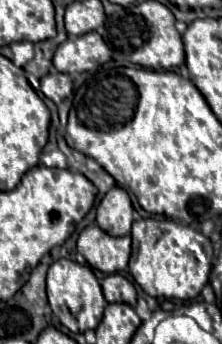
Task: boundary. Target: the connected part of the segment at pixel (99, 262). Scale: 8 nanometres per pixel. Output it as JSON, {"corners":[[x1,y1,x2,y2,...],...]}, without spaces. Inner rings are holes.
{"corners":[[90,225,78,237,78,251,92,269,102,273,116,273,128,265,130,237,112,237,98,225]]}

